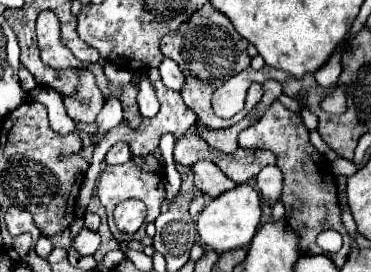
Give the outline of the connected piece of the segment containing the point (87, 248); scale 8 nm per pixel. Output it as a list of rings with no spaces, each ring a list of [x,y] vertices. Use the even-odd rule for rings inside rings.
[[[82,228],[82,232],[76,236],[74,240],[74,248],[86,256],[86,254],[94,254],[98,250],[98,244],[100,244],[100,234],[98,232],[92,232],[88,228]]]

